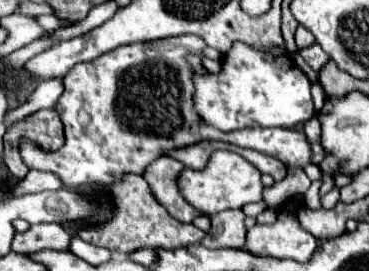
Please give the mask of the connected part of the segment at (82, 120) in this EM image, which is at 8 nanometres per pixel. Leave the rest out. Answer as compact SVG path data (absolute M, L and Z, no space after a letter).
M193 34L175 36L175 38L163 38L153 42L135 42L127 46L119 46L91 62L75 66L63 78L65 92L61 94L55 110L59 110L59 116L65 124L65 146L57 152L45 152L30 140L23 138L19 145L21 157L29 168L37 170L51 170L55 172L65 188L73 190L79 186L91 186L91 184L115 184L121 182L125 174L145 174L145 168L155 160L161 158L167 150L177 150L183 146L191 146L195 142L203 140L221 140L231 142L245 148L261 150L269 156L275 156L277 160L285 162L287 168L303 170L305 164L311 162L311 146L303 132L287 128L245 128L237 132L221 132L215 126L209 126L197 118L193 110L193 70L187 62L187 54L195 52L201 56L201 50L205 48L205 42Z

